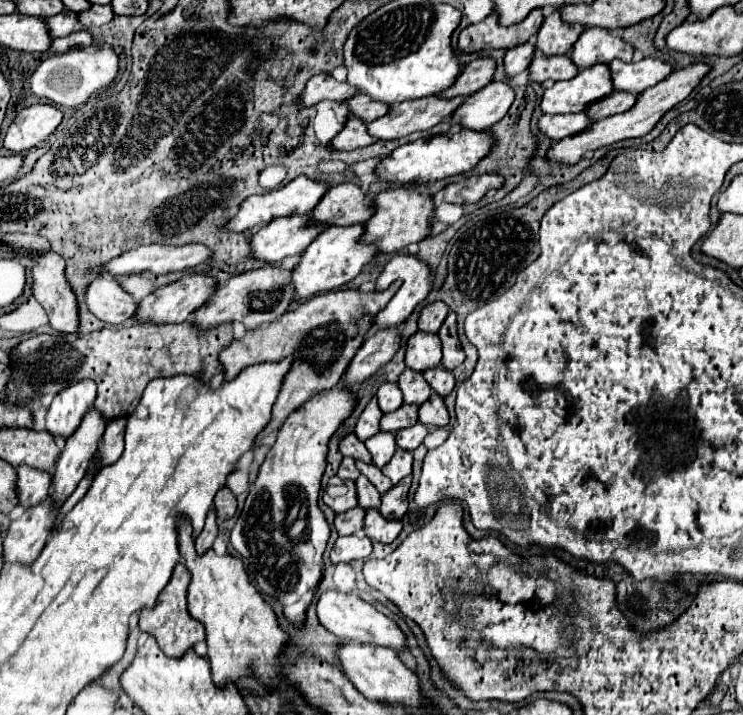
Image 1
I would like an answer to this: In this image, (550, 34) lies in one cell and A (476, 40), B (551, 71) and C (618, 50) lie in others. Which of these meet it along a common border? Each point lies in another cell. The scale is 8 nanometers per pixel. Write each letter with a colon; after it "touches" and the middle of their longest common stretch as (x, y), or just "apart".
A: touches (539, 28)
B: touches (551, 55)
C: touches (576, 41)

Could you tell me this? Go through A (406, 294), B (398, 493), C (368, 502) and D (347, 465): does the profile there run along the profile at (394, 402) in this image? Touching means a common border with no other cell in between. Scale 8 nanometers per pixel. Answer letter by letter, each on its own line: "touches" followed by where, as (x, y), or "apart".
A: apart
B: apart
C: apart
D: apart

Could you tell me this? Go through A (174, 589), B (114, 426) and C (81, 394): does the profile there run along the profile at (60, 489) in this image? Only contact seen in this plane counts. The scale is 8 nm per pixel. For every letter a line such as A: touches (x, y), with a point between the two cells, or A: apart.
A: apart
B: touches (104, 429)
C: touches (81, 420)

